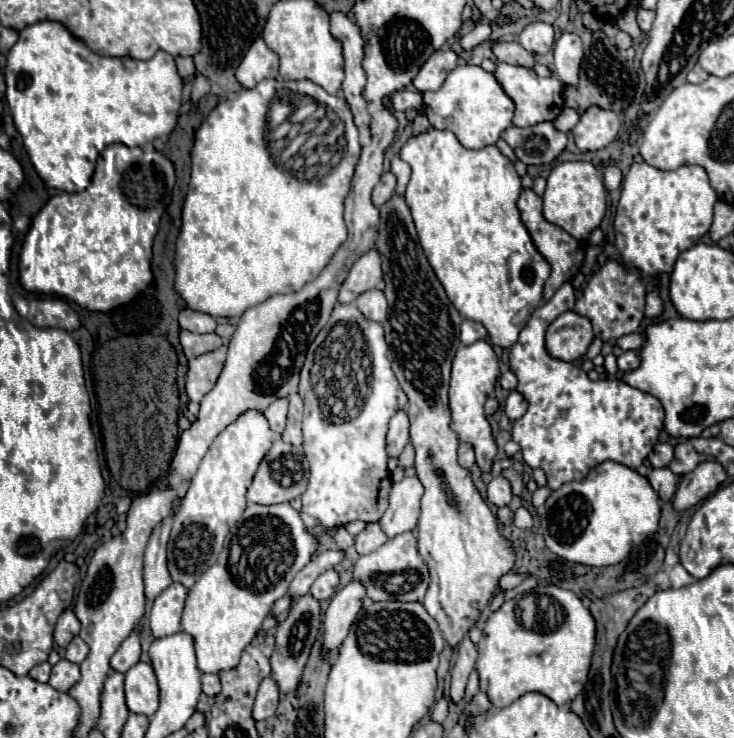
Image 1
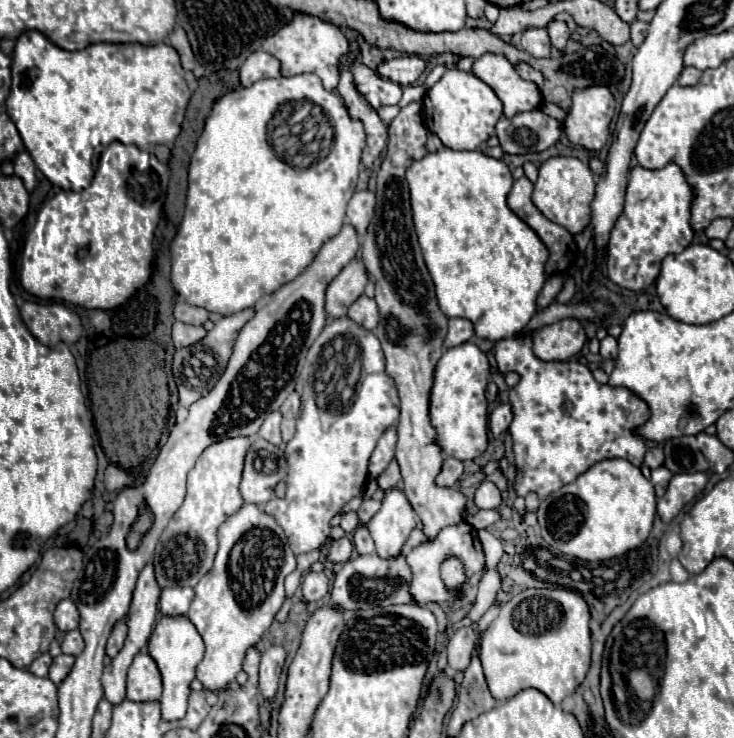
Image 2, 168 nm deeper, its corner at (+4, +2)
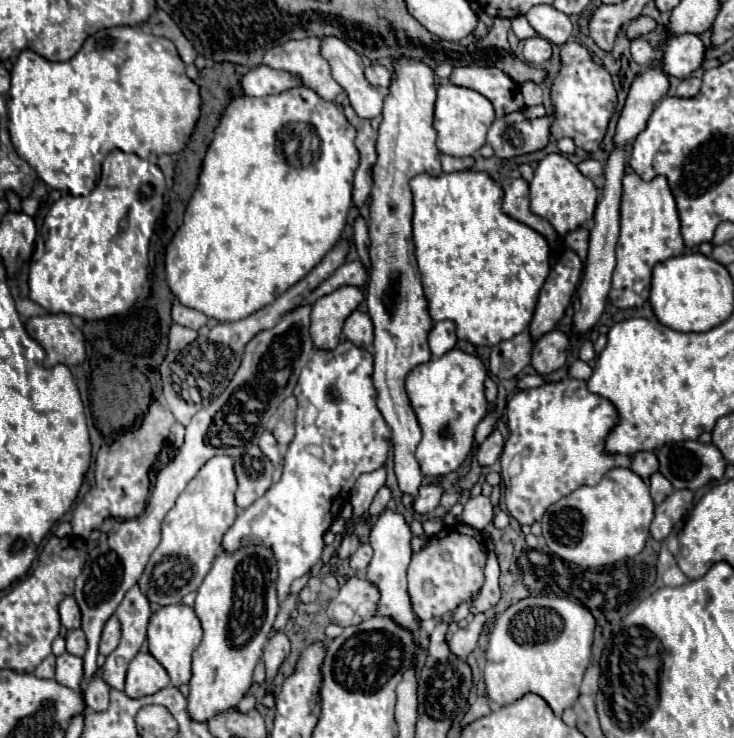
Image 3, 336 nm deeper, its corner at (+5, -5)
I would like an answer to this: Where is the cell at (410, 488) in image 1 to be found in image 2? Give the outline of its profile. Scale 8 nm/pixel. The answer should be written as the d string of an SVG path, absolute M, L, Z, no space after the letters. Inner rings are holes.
M396 487L386 493L380 511L368 523L368 531L376 543L380 557L398 555L400 547L406 543L414 527L414 509L410 507L404 491Z

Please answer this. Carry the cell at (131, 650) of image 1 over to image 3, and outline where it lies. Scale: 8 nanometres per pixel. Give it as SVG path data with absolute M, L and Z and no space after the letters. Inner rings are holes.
M111 616L111 618L105 622L105 628L103 628L101 642L99 642L99 652L101 652L103 656L109 656L109 654L117 648L119 638L121 638L119 620L117 620L117 616Z

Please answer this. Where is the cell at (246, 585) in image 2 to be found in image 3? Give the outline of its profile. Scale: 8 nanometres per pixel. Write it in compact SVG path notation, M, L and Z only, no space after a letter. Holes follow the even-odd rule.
M245 546L235 554L217 554L209 574L205 576L203 584L197 590L195 612L203 626L203 640L199 648L193 652L191 662L191 680L189 680L189 696L187 696L187 712L195 722L207 722L209 718L227 712L239 704L239 700L249 692L253 684L253 670L263 656L263 648L267 636L273 628L279 602L275 592L277 582L277 564L273 552L263 546Z

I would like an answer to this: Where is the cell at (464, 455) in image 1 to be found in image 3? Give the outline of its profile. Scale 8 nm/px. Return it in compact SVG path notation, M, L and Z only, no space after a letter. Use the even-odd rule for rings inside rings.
M437 484L421 486L417 498L413 500L413 510L421 516L427 516L439 506L439 498L441 498L441 488Z

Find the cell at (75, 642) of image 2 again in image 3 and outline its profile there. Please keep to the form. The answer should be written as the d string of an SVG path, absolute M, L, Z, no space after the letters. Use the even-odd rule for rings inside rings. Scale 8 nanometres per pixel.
M81 628L77 630L69 630L67 632L67 652L69 654L75 654L75 656L83 656L85 650L87 650L87 640L85 640L85 634Z

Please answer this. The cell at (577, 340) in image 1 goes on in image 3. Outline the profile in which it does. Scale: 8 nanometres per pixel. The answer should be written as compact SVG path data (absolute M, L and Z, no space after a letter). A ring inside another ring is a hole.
M559 330L547 332L533 346L531 366L543 376L551 374L551 372L555 372L555 370L559 370L559 368L563 368L567 364L569 348L571 348L569 338L563 332L559 332Z

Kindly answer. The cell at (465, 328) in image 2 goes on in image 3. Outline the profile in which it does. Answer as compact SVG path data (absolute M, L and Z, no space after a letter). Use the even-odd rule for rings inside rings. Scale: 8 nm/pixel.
M441 320L435 322L431 332L429 332L429 348L433 356L441 356L445 352L449 352L457 342L455 336L455 324L451 320Z

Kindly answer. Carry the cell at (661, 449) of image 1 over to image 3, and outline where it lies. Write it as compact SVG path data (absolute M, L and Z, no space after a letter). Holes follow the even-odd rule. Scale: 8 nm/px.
M637 452L631 458L631 470L635 474L639 474L645 482L649 482L651 474L655 474L657 468L659 468L659 464L657 464L657 456L653 452Z

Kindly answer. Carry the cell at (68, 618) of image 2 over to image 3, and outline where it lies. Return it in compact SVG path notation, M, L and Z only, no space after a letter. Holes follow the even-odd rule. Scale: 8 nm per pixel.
M73 596L65 598L59 604L59 614L61 614L61 624L67 630L73 630L73 628L81 626L81 610L79 610L79 606L77 606L77 602L75 602Z

